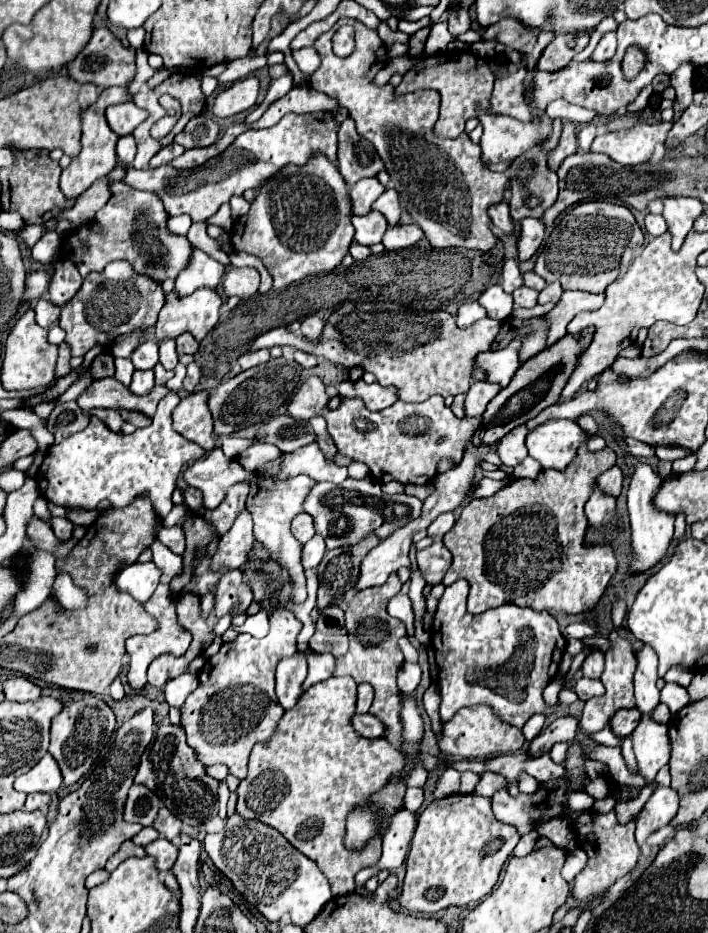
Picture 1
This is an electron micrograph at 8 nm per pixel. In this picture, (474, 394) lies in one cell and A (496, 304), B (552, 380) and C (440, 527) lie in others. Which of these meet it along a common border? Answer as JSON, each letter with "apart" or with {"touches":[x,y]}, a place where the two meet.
{"A":"apart","B":{"touches":[489,403]},"C":"apart"}

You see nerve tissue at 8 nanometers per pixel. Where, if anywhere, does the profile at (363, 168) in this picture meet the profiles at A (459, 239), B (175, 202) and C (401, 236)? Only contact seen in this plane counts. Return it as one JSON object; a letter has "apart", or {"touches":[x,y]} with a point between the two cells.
{"A":{"touches":[368,140]},"B":{"touches":[338,143]},"C":"apart"}

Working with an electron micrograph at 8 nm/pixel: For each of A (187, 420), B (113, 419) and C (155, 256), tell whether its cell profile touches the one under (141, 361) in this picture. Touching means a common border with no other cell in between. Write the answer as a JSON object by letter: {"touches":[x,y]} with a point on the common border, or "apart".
{"A":"apart","B":"apart","C":"apart"}

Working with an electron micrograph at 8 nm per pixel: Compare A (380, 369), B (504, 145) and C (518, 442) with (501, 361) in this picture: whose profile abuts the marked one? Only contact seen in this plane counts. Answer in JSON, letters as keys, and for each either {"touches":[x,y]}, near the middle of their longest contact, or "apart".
{"A":{"touches":[477,355]},"B":"apart","C":"apart"}

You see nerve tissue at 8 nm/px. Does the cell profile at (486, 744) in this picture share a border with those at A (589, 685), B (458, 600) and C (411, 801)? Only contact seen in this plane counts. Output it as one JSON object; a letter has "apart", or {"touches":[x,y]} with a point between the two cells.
{"A":"apart","B":{"touches":[491,710]},"C":"apart"}

